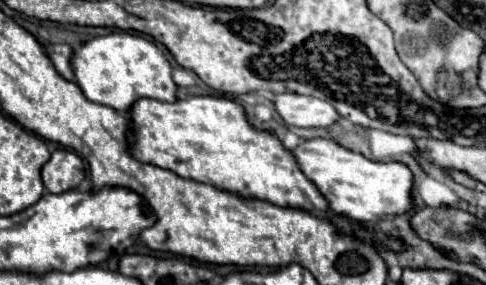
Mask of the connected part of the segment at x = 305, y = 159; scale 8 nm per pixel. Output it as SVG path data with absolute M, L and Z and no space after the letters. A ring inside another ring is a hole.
M329 138L307 140L307 144L295 148L293 152L299 160L303 174L317 184L321 194L329 200L329 208L337 214L347 214L347 216L355 218L357 222L381 222L381 220L393 220L395 216L401 216L401 214L407 214L413 210L413 198L411 198L413 172L409 170L409 166L405 166L401 162L393 162L393 160L391 162L375 162L375 160L369 160L363 154L353 152Z

